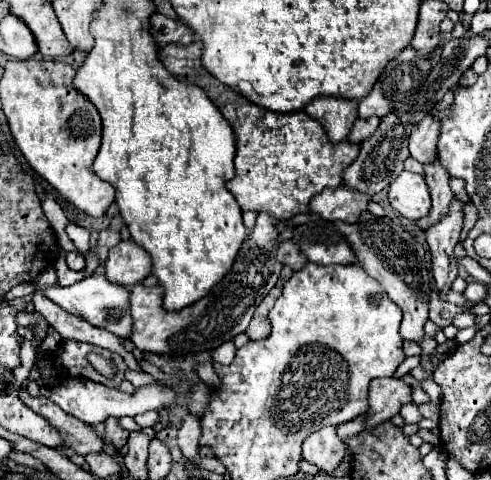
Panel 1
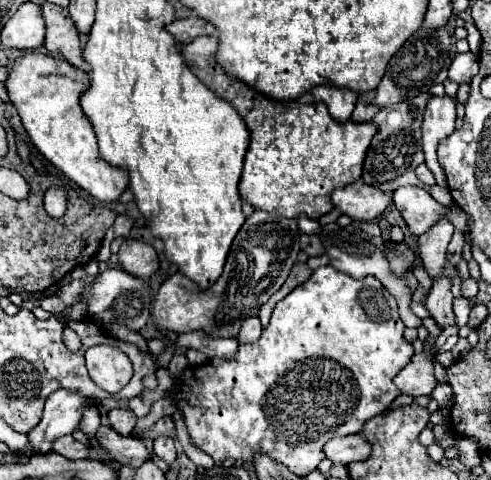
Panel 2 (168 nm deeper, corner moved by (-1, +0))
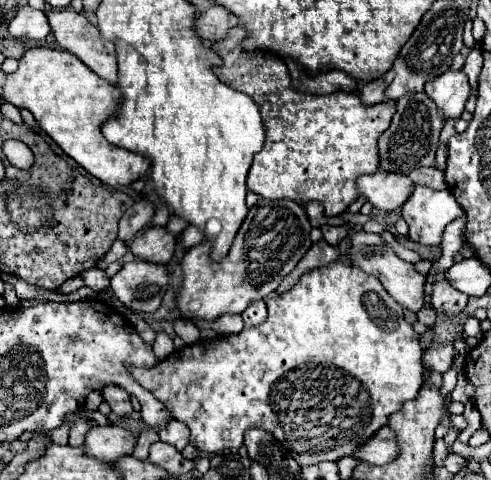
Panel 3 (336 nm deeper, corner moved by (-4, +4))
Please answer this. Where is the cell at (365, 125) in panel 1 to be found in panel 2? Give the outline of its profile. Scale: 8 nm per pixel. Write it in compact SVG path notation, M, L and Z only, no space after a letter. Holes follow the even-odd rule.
M359 100L357 106L355 106L355 110L353 110L351 120L357 122L357 124L361 124L361 122L371 122L377 110L379 110L379 108L373 108L373 104L365 104L363 100Z

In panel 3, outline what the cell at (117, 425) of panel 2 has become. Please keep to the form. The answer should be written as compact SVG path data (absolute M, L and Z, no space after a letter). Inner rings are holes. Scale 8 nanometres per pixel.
M108 384L102 388L102 396L108 402L108 406L112 408L114 414L118 416L128 416L132 412L132 404L130 404L130 396L128 392L124 392L120 386Z

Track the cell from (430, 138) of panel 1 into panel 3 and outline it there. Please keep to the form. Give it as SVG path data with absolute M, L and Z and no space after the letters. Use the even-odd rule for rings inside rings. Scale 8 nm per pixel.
M446 70L426 84L426 94L436 102L446 120L460 116L470 96L468 76L462 70Z

